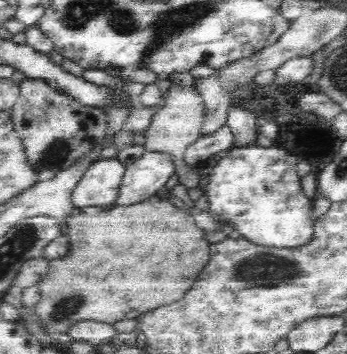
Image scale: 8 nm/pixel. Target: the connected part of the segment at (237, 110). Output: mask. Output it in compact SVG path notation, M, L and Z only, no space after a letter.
M231 103L227 112L225 125L236 134L234 146L252 146L256 140L256 116L257 114L242 103Z

